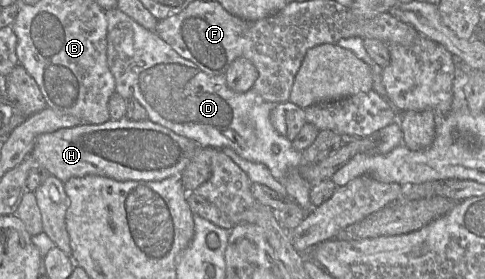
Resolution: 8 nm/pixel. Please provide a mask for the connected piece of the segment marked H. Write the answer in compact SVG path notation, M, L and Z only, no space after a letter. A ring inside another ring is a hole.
M124 116L102 124L80 124L43 133L36 138L30 156L62 183L70 178L89 175L117 181L161 181L180 176L198 147L201 146L195 141L177 135L148 118L134 121Z

